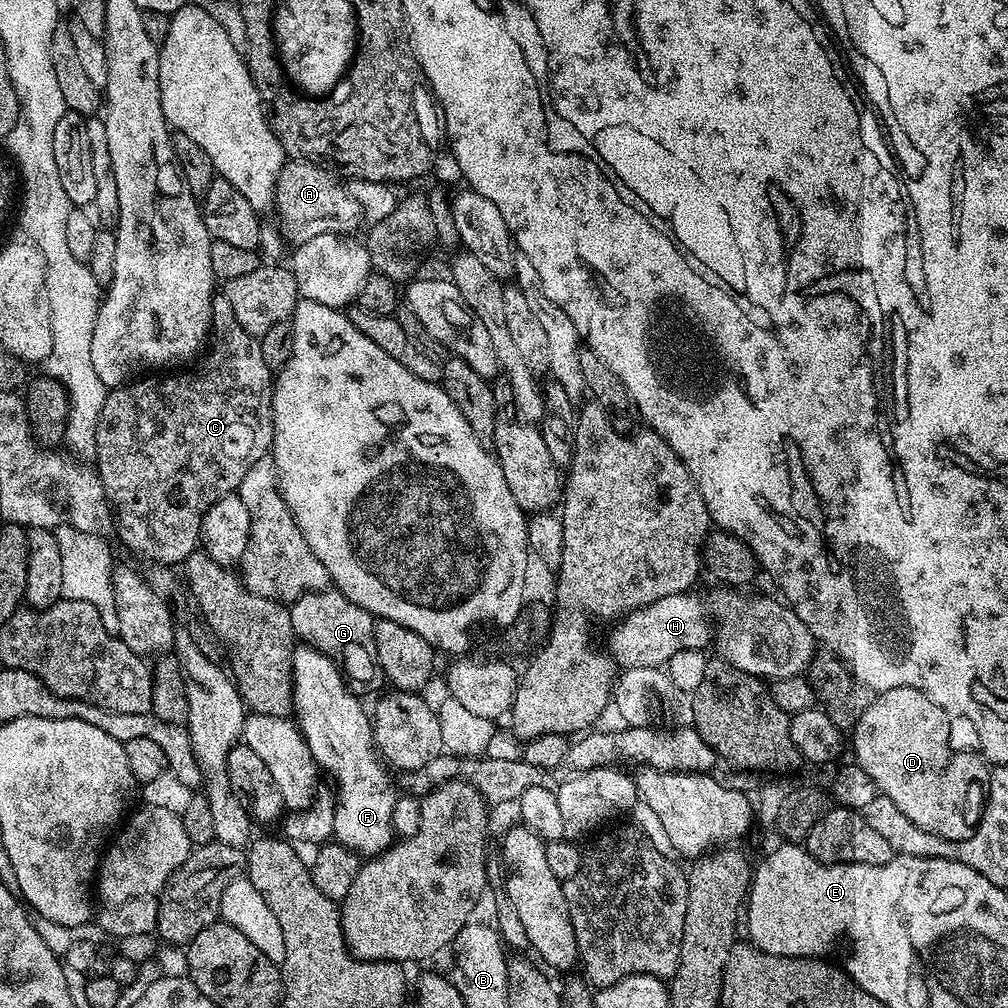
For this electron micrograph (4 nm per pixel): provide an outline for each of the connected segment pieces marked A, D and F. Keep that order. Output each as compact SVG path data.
M289 159L276 179L274 212L280 215L278 227L287 243L300 245L320 234L347 237L365 223L362 206L353 198L347 183L337 173L309 160Z
M886 690L873 695L870 706L851 728L850 748L852 744L854 763L870 774L877 793L890 798L914 826L947 840L965 840L976 833L978 822L970 818L970 810L983 811L986 784L981 777L963 776L956 769L948 723L948 713L930 702L922 690Z
M300 646L292 653L292 706L294 709L294 716L296 721L296 727L300 729L300 733L304 736L306 746L310 746L310 754L314 754L316 759L317 769L323 770L324 768L328 772L332 772L332 776L336 779L334 781L335 787L338 789L336 792L336 809L334 817L334 830L333 837L335 843L346 846L352 852L359 854L364 858L371 858L379 856L382 852L387 852L394 843L394 831L392 828L391 815L394 814L395 804L398 799L398 788L392 780L388 777L389 769L382 763L381 757L378 755L378 749L374 743L374 737L372 734L372 722L370 719L370 712L360 705L361 697L357 695L355 691L346 683L344 673L339 664L335 660L331 660L324 652L319 652L317 648L309 648L307 646Z

